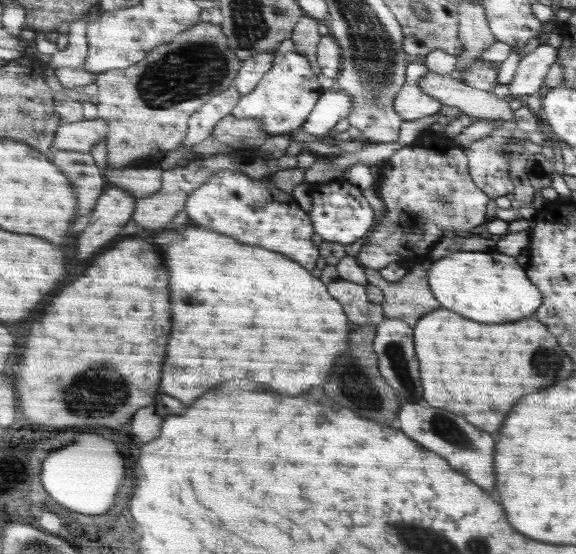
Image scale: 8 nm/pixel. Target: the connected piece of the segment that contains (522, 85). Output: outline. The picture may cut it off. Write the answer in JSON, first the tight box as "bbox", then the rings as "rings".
{"bbox":[508,42,558,98],"rings":[[[541,42],[531,54],[523,56],[517,66],[513,81],[508,85],[511,92],[509,98],[528,96],[539,92],[551,65],[557,61],[557,57],[558,49],[547,42]]]}

